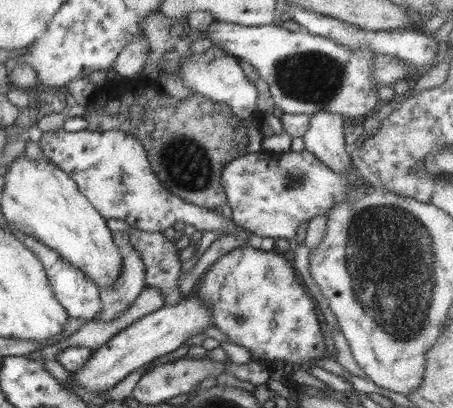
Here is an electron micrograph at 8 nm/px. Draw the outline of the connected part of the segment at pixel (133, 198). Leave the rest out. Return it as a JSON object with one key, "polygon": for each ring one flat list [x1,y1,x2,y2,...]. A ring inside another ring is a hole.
{"polygon":[[61,128,42,133,39,146,45,157,70,175,80,192,105,219,124,220,145,232,163,233,178,221,202,232,217,231,217,238,238,232,233,220,172,194,150,168,144,146,126,132,86,129,68,132]]}

